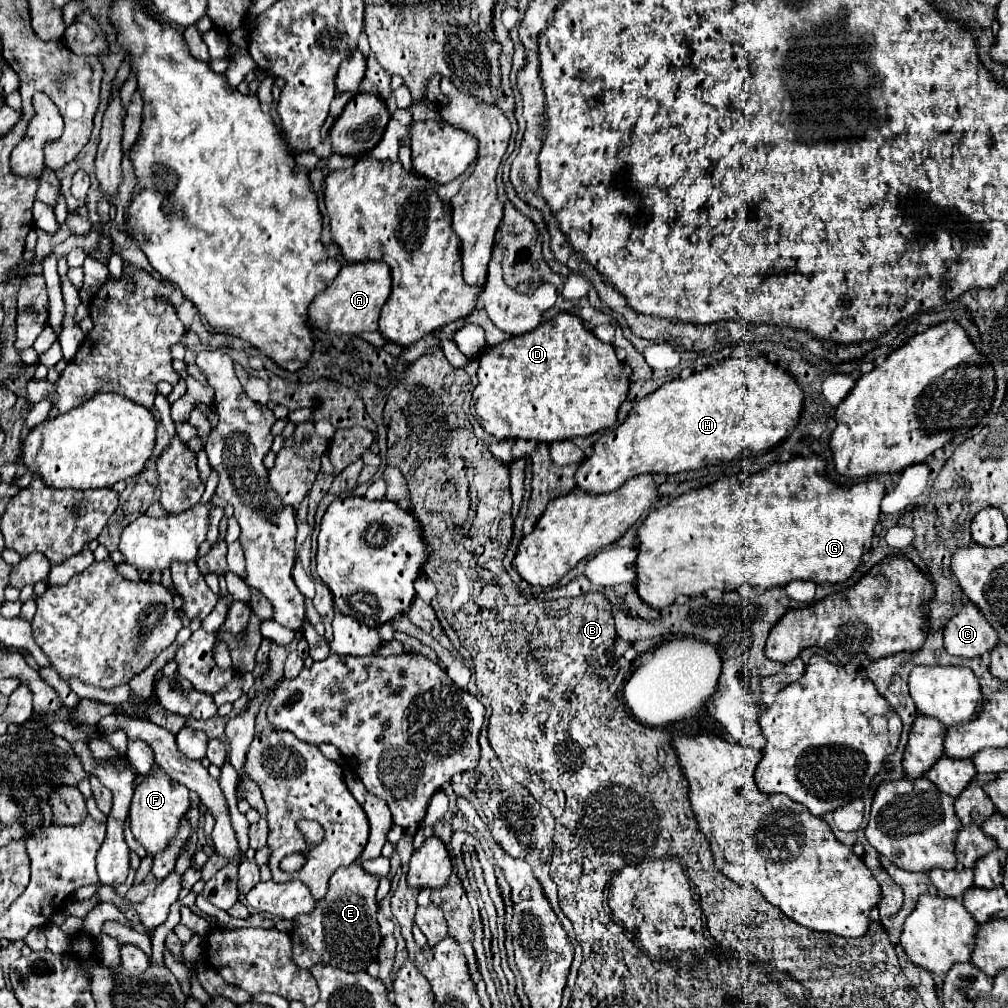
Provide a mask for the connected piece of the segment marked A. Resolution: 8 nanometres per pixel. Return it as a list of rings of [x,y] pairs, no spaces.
[[[349,263],[343,265],[335,281],[313,299],[309,305],[309,321],[315,329],[329,333],[361,335],[365,331],[377,331],[379,313],[387,295],[391,295],[391,271],[385,263]]]

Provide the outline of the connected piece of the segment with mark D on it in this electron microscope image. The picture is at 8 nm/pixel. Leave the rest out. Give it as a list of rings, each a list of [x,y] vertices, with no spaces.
[[[567,311],[541,323],[533,331],[501,341],[497,347],[487,349],[479,359],[479,383],[473,389],[471,407],[477,423],[497,439],[533,439],[539,443],[553,443],[587,437],[615,423],[619,405],[629,391],[629,377],[621,369],[613,345],[599,341],[583,327],[583,321],[577,315]]]

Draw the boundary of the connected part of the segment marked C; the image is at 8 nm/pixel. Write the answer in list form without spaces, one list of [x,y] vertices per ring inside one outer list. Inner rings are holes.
[[[967,601],[953,619],[949,619],[945,631],[945,649],[951,655],[979,657],[989,653],[997,643],[999,635],[989,625],[985,615],[977,605]]]

